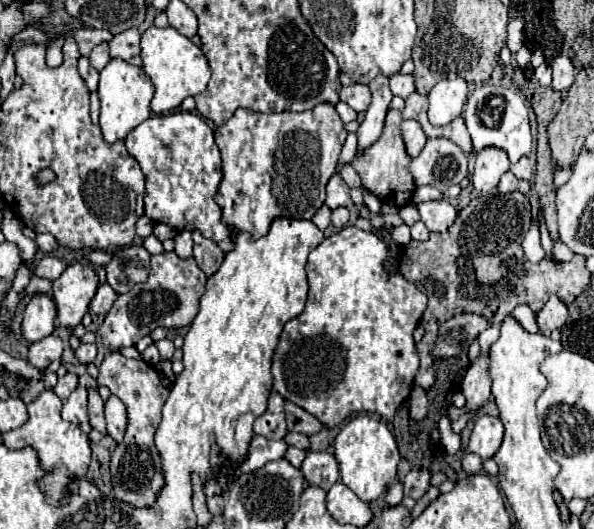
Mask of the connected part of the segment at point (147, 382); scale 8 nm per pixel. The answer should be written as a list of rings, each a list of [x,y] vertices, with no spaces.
[[[122,353],[106,355],[100,365],[98,385],[106,385],[128,409],[128,425],[122,443],[116,445],[110,459],[110,473],[114,495],[118,501],[124,501],[132,507],[152,507],[160,489],[164,487],[164,475],[160,469],[160,453],[154,445],[156,425],[162,419],[162,405],[168,399],[168,389],[162,385],[158,371],[146,361],[126,359]]]

